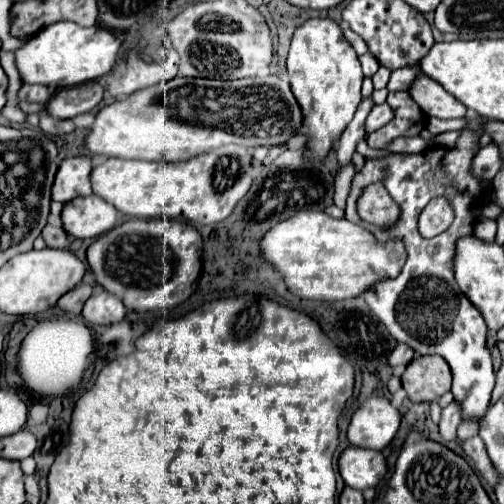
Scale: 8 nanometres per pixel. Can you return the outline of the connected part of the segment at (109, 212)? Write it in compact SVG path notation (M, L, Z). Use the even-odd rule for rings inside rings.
M90 195L72 199L62 209L62 229L76 239L98 237L116 225L118 211L104 199Z

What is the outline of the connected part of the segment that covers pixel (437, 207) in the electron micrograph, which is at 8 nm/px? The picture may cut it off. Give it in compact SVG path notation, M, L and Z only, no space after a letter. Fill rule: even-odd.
M444 197L432 199L426 209L420 213L420 233L424 237L434 237L442 233L454 219L454 209Z

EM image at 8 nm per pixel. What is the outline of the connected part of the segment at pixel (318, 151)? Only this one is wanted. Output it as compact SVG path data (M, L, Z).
M308 19L294 35L288 53L288 71L292 91L302 107L304 125L310 129L306 159L320 161L334 147L362 99L362 69L358 55L346 41L340 25L332 19Z

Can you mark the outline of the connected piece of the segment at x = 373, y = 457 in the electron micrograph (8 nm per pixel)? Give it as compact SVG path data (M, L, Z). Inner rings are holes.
M348 447L338 459L338 471L346 485L364 491L368 487L376 487L386 475L386 461L380 451Z

